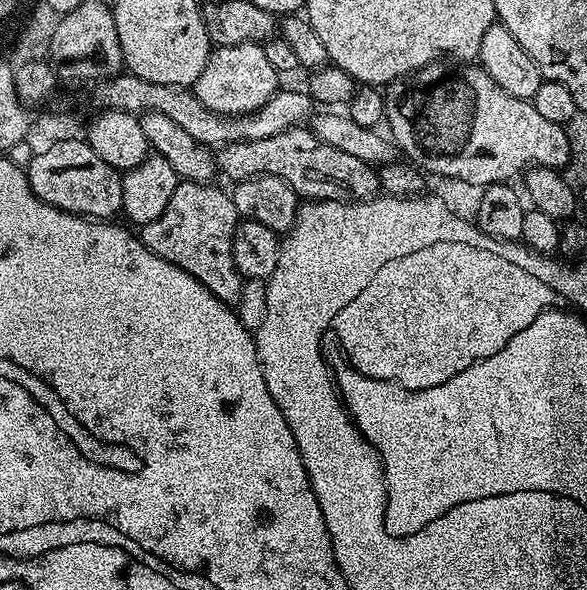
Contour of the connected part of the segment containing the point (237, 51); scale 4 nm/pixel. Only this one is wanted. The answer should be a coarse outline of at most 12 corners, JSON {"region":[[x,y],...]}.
{"region":[[252,41],[210,52],[191,92],[211,111],[262,109],[279,75]]}

